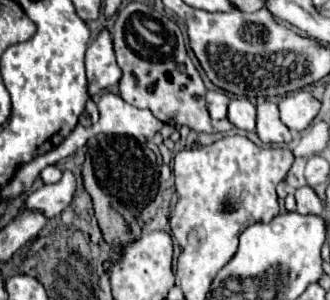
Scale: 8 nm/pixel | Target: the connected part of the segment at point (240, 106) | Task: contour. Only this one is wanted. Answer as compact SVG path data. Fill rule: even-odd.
M234 98L228 104L228 120L240 128L252 132L256 128L256 108L248 98Z

